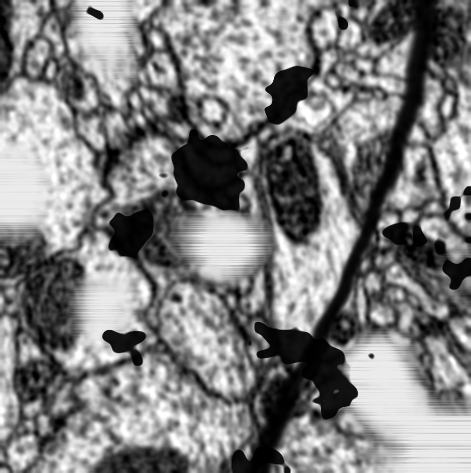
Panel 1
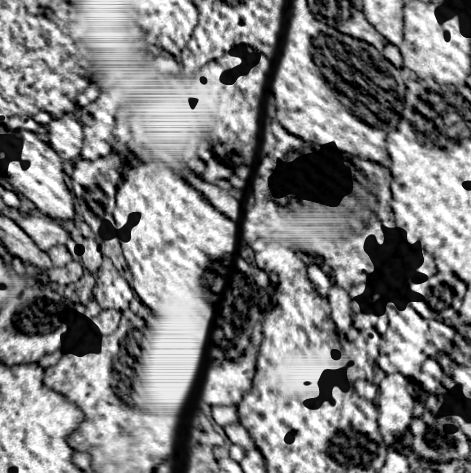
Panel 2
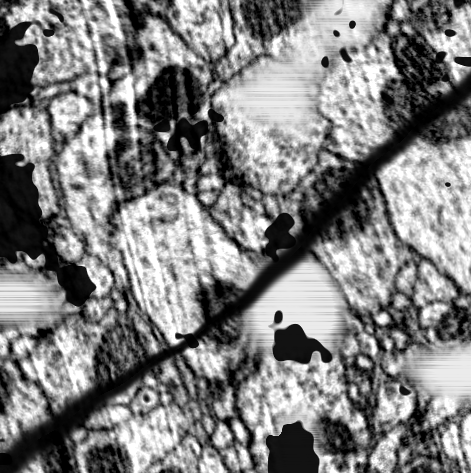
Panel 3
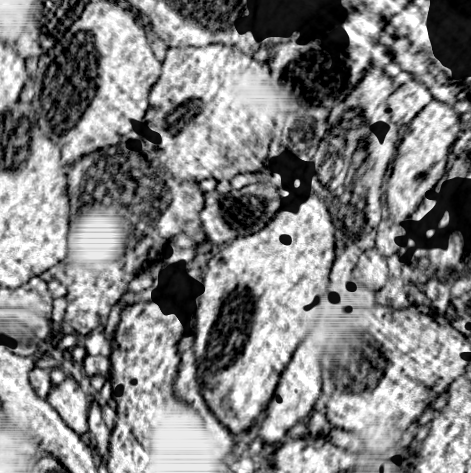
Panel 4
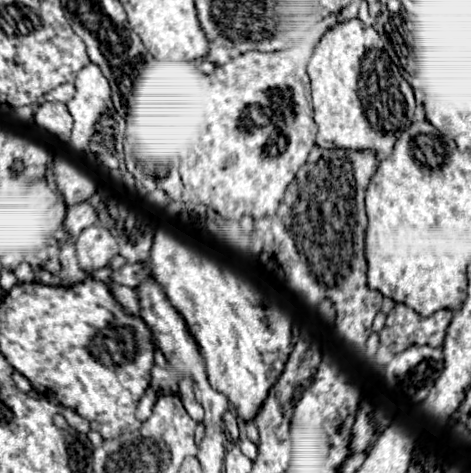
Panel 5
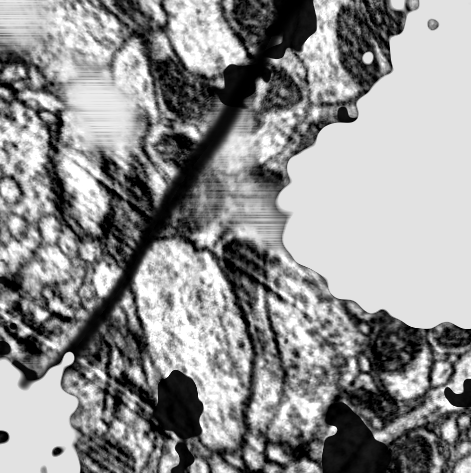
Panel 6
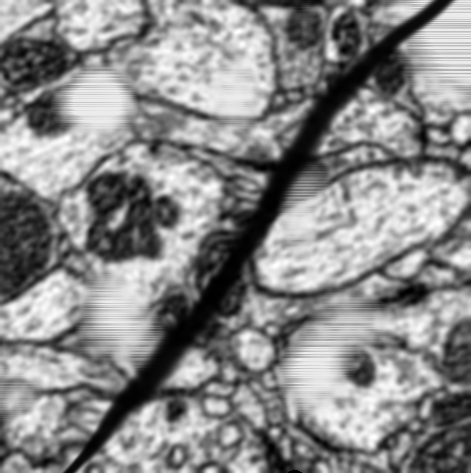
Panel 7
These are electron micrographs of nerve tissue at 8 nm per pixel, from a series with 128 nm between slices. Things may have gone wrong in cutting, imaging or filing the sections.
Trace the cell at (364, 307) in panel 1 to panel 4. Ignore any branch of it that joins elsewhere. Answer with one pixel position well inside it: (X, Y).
(371, 272)

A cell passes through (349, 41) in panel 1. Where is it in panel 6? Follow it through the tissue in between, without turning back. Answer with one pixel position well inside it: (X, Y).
(198, 468)

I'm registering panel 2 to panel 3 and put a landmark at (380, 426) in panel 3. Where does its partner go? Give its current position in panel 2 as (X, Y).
(390, 421)

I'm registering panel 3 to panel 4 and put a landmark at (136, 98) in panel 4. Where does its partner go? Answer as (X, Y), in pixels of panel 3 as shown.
(337, 116)

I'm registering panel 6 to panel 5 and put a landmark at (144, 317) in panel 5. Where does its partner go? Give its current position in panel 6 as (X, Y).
(118, 323)

